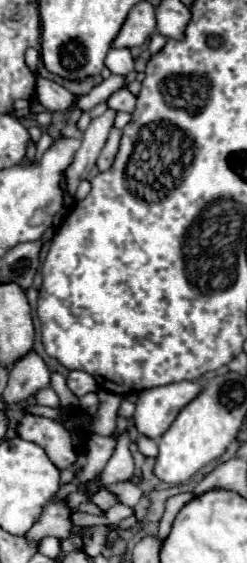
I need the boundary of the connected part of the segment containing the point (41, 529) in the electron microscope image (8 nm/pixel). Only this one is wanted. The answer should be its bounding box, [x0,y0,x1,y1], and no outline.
[25,497,84,542]

